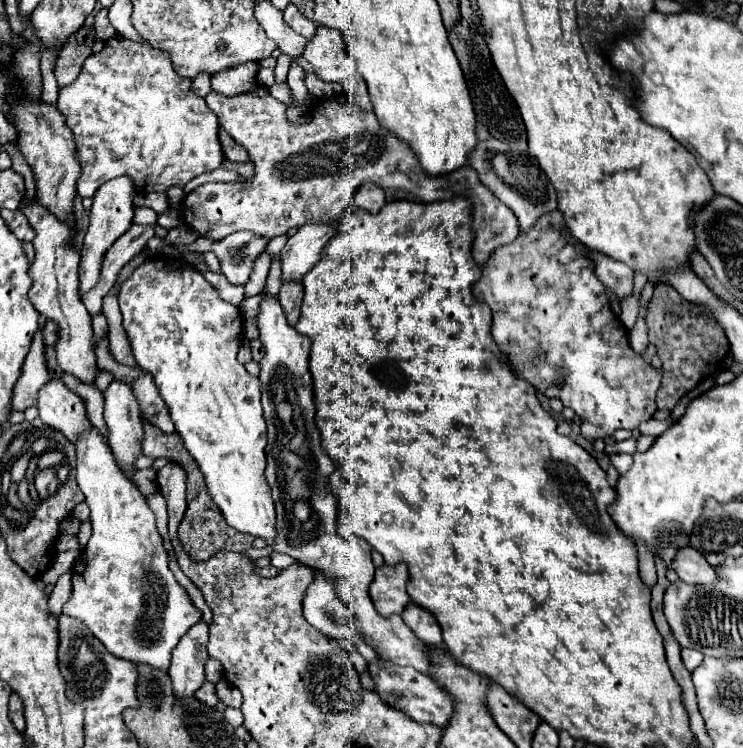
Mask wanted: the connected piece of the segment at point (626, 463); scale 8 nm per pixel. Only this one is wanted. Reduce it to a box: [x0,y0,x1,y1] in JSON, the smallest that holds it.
[610,454,632,474]

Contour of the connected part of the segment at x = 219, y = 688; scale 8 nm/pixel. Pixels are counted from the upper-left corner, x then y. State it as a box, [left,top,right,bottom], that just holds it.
[215,679,242,709]

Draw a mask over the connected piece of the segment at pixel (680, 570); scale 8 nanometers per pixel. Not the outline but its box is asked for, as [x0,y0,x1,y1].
[672,546,718,586]

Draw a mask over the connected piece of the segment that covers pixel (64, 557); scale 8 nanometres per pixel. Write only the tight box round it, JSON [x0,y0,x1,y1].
[42,550,81,586]

